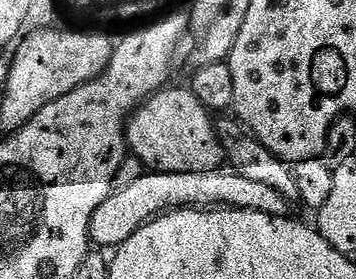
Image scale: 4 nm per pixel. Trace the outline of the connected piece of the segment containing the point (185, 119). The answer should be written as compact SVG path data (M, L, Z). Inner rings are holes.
M187 88L173 89L158 90L129 115L125 140L132 157L159 174L220 171L223 155L210 111L205 110Z

